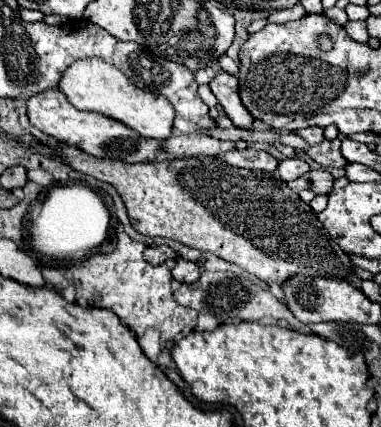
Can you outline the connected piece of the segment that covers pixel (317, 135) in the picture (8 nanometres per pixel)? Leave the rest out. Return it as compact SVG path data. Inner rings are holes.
M306 128L300 132L300 136L308 142L308 144L320 144L324 140L324 134L322 134L322 128Z

